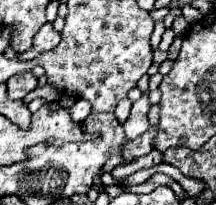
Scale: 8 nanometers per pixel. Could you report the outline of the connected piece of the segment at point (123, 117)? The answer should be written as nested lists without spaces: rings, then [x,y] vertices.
[[[128,98],[121,100],[117,104],[114,114],[118,121],[120,122],[120,124],[123,125],[129,118],[131,107],[132,102]]]

